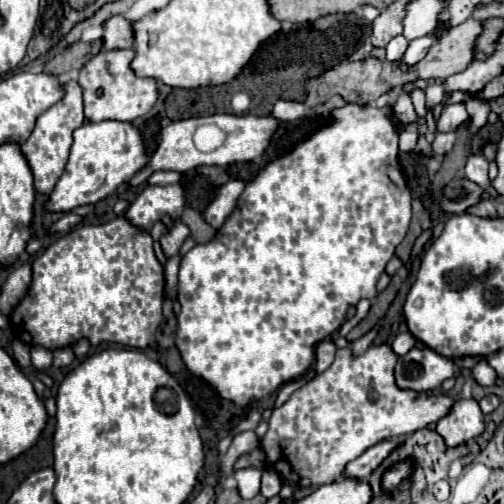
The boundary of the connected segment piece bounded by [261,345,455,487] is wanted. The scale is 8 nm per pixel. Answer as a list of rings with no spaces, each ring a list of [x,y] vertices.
[[[371,345],[359,357],[353,357],[351,349],[339,349],[325,373],[305,383],[273,411],[269,431],[261,439],[269,467],[295,487],[319,487],[341,479],[347,463],[375,443],[405,437],[443,419],[455,399],[449,395],[399,391],[393,377],[395,359],[397,355],[389,345]]]

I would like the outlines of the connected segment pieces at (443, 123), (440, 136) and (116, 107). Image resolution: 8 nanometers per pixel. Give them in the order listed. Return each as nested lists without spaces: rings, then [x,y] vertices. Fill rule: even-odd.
[[[455,103],[455,105],[445,105],[443,113],[437,121],[437,131],[455,131],[461,123],[469,119],[465,103]]]
[[[437,133],[433,139],[433,151],[447,155],[455,143],[455,133]]]
[[[113,49],[113,51],[101,51],[97,53],[89,63],[83,65],[79,71],[79,85],[83,89],[85,99],[85,117],[89,121],[103,121],[103,119],[115,119],[115,121],[133,121],[141,115],[145,115],[157,101],[157,79],[153,77],[137,77],[133,73],[131,59],[135,57],[133,49]],[[97,89],[103,89],[103,95],[97,97]]]

